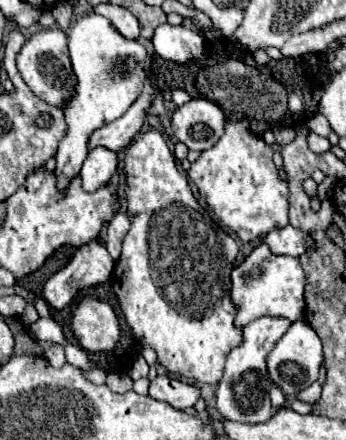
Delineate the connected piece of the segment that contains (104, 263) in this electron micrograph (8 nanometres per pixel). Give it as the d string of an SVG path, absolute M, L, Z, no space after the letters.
M100 241L84 243L76 249L72 261L44 283L43 299L50 307L62 311L74 301L80 289L108 281L112 269L114 261Z

